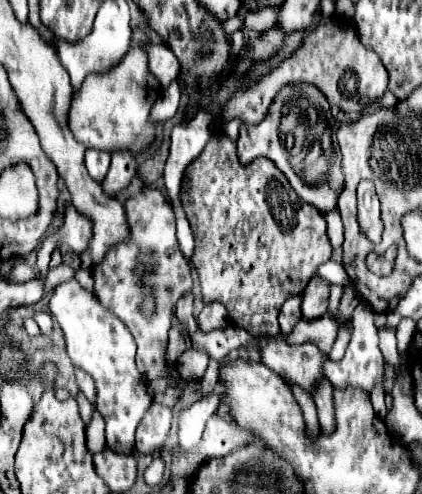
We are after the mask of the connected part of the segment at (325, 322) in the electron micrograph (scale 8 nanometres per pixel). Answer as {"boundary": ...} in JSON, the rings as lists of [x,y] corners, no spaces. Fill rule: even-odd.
{"boundary":[[[325,313],[321,319],[317,319],[309,325],[301,325],[301,321],[299,321],[291,335],[279,333],[279,339],[285,339],[287,343],[307,343],[307,341],[311,341],[323,353],[329,353],[335,337],[337,337],[337,331],[339,331],[337,321],[333,317],[329,317],[329,313]]]}

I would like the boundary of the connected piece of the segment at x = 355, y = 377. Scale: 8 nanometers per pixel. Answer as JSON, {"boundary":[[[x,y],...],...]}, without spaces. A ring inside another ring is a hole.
{"boundary":[[[361,301],[355,307],[351,319],[353,319],[353,333],[351,333],[347,353],[345,353],[345,357],[341,361],[327,361],[325,363],[325,377],[339,389],[355,387],[355,389],[361,389],[367,395],[371,395],[375,385],[381,385],[385,381],[385,359],[383,359],[383,355],[379,351],[377,327],[373,323],[375,311],[369,309],[369,305],[365,305],[365,301]]]}

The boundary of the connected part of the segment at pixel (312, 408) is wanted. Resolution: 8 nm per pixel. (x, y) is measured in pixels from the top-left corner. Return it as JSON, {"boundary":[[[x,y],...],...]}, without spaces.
{"boundary":[[[297,385],[291,386],[291,390],[303,412],[306,422],[306,433],[321,433],[317,416],[317,408],[311,395],[300,387],[297,387]]]}

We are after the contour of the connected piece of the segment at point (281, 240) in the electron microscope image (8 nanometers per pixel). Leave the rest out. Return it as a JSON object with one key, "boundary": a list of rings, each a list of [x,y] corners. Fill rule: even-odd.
{"boundary":[[[213,127],[213,133],[211,133],[211,139],[209,143],[205,145],[205,149],[199,153],[197,159],[193,159],[185,173],[183,173],[183,187],[179,191],[179,197],[181,197],[181,205],[183,205],[183,211],[191,223],[191,229],[193,229],[193,235],[195,235],[195,251],[193,251],[193,257],[191,257],[191,263],[195,265],[197,273],[199,273],[199,281],[201,281],[201,289],[203,289],[203,303],[213,303],[213,301],[219,301],[227,307],[227,317],[231,323],[235,323],[237,327],[243,327],[247,329],[249,333],[253,333],[255,337],[261,335],[261,333],[279,333],[279,323],[277,323],[277,315],[279,315],[279,309],[281,305],[293,297],[293,295],[299,295],[305,285],[309,283],[309,277],[313,277],[317,273],[317,267],[325,261],[329,261],[331,257],[331,243],[329,243],[329,237],[327,237],[327,231],[325,231],[325,219],[323,215],[309,203],[301,201],[295,193],[295,189],[289,185],[287,177],[277,169],[277,165],[273,165],[273,161],[269,161],[267,157],[257,157],[255,161],[251,161],[247,167],[239,163],[239,157],[237,157],[237,143],[231,141],[221,127]]]}

